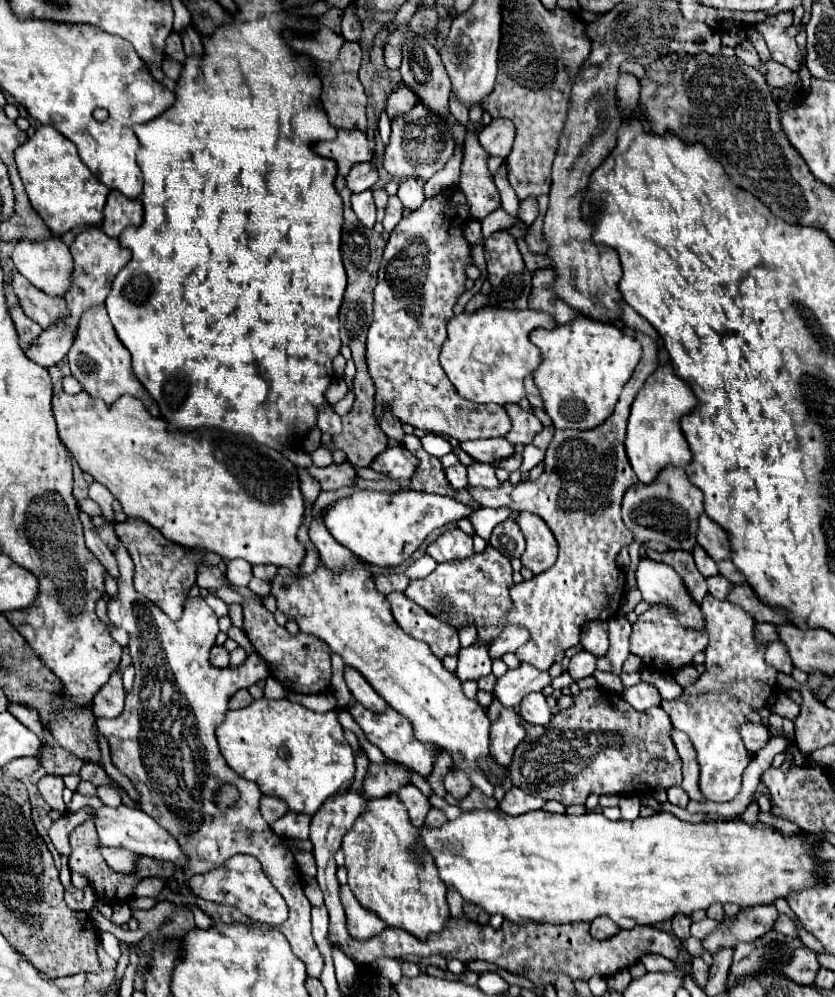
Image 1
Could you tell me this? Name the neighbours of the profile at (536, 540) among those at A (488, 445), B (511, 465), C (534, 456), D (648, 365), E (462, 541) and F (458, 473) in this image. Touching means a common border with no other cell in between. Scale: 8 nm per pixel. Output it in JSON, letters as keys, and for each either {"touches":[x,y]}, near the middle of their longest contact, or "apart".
{"A":"apart","B":"apart","C":"apart","D":{"touches":[549,530]},"E":"apart","F":"apart"}

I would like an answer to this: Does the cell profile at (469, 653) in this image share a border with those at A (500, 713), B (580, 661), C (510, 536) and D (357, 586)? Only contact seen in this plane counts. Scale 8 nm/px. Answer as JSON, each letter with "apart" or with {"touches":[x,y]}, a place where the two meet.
{"A":"apart","B":"apart","C":"apart","D":{"touches":[457,677]}}

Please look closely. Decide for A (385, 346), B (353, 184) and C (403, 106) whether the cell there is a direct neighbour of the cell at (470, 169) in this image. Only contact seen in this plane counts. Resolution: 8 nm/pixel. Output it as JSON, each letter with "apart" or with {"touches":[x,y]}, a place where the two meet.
{"A":{"touches":[466,201]},"B":"apart","C":"apart"}

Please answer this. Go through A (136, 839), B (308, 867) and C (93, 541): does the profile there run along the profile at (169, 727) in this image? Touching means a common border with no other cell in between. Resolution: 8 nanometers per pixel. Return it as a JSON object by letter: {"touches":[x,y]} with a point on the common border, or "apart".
{"A":{"touches":[169,834]},"B":{"touches":[296,866]},"C":{"touches":[116,563]}}

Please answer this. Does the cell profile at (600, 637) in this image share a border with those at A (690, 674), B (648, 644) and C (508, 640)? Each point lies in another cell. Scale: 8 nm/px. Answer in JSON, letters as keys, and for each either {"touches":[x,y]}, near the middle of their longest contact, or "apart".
{"A":"apart","B":"apart","C":"apart"}

